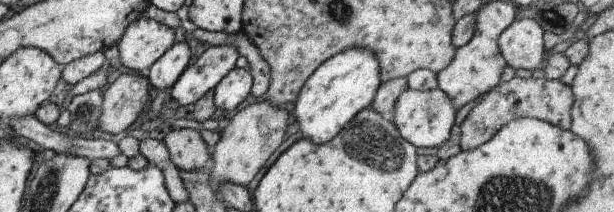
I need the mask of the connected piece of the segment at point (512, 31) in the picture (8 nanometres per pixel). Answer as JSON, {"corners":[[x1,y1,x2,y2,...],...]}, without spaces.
{"corners":[[534,18,513,19,502,30,497,42,506,66,516,69,536,69,544,64,547,47,543,43,544,29]]}

